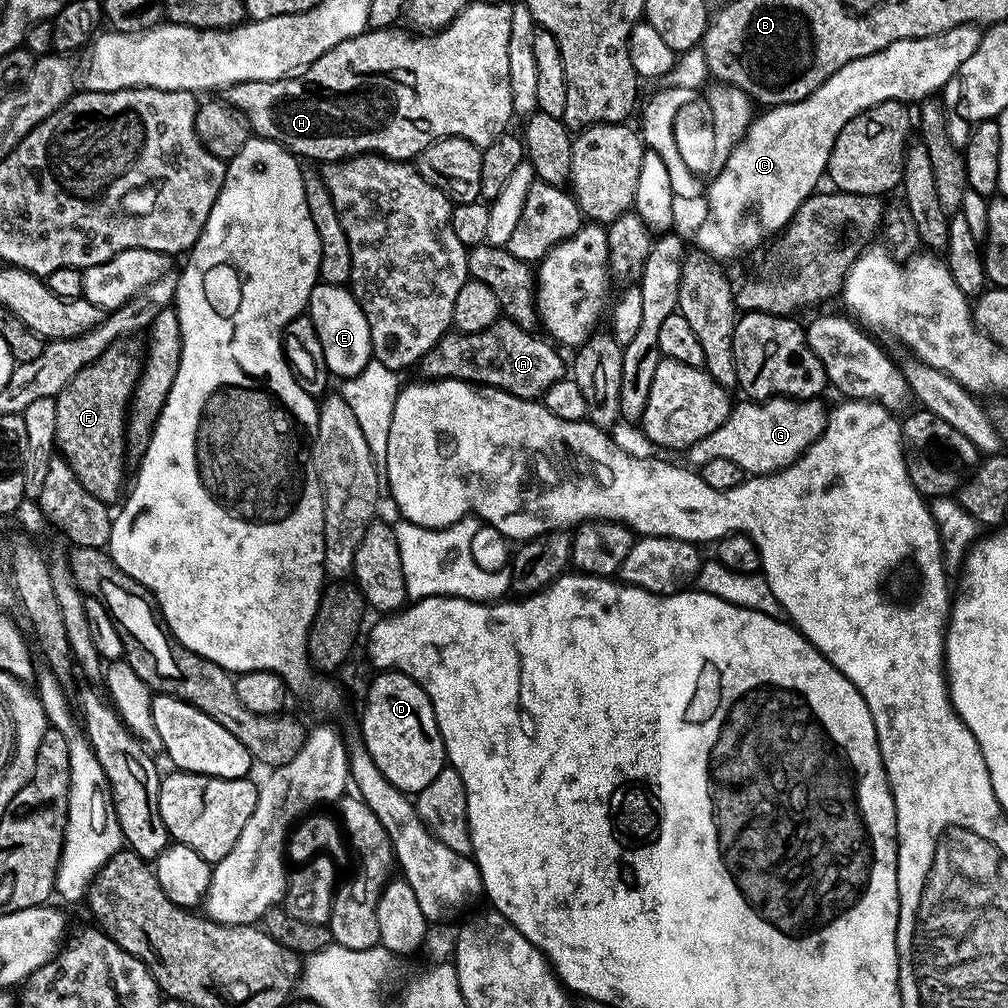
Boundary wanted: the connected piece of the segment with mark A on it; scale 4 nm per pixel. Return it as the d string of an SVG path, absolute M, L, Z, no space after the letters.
M501 318L481 332L449 331L437 342L427 354L420 359L418 371L424 380L466 380L489 388L500 388L503 392L514 394L523 400L534 400L543 397L559 380L565 379L566 360L555 352L547 339L539 340L538 337L527 328L521 328L514 321Z

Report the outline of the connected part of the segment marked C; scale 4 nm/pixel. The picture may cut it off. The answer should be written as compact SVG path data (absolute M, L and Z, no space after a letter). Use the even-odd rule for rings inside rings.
M963 24L942 34L899 40L886 46L886 50L878 50L878 54L870 54L866 58L858 58L842 66L842 70L830 74L830 78L826 78L826 82L822 82L822 86L814 90L814 94L793 104L777 104L761 111L764 113L761 116L759 113L753 119L748 133L733 148L724 167L707 181L708 213L696 232L695 247L713 260L725 262L724 260L732 260L735 256L758 247L764 232L776 234L787 228L788 223L792 221L792 215L800 209L802 202L806 202L809 196L821 187L820 179L825 179L834 142L838 134L842 134L842 126L846 126L850 118L887 100L923 102L935 97L947 86L950 78L960 72L962 62L966 62L966 58L970 58L970 54L978 50L981 35L981 29L977 25ZM751 208L756 211L756 220L744 220Z

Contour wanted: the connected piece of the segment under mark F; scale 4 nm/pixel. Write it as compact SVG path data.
M136 338L114 341L90 366L78 370L72 381L54 397L58 410L56 446L59 455L64 457L70 470L78 474L78 482L82 482L94 498L109 506L121 499L126 488L126 415L146 351L145 345L138 341Z

